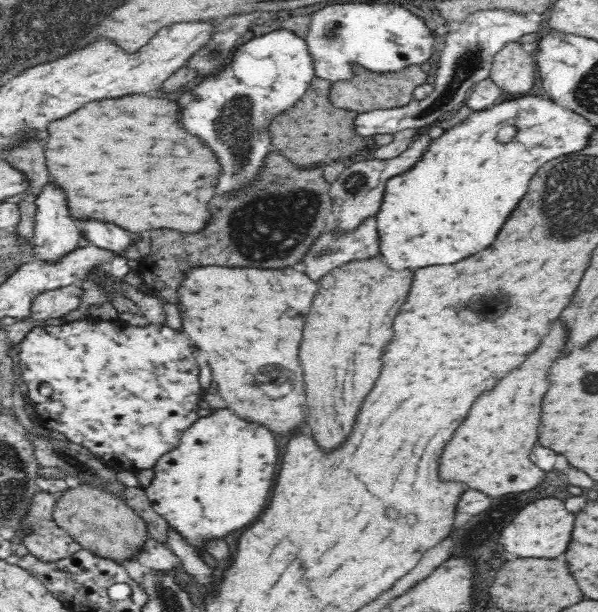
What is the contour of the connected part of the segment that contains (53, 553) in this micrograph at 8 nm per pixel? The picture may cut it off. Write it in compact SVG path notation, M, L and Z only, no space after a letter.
M59 526L39 527L32 530L31 533L25 535L23 545L26 545L35 557L45 561L63 559L82 548Z

